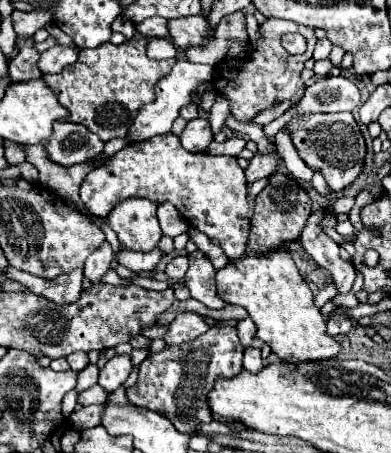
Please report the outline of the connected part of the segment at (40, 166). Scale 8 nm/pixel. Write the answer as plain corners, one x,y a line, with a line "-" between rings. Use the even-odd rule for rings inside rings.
28,145
26,153
28,153
28,163
32,163
38,169
40,183
48,191
56,193
58,197
70,199
80,211
88,213
88,209
78,201
80,199
78,189
80,189
84,177
88,175
88,171
94,169
92,165
88,165
88,163
80,163
80,165
72,165
72,167
56,165
46,157
44,147
40,147
40,145
32,145
32,147

